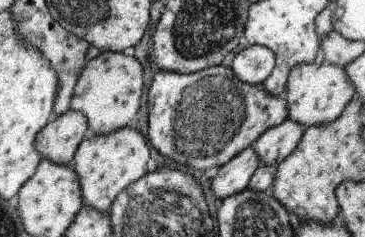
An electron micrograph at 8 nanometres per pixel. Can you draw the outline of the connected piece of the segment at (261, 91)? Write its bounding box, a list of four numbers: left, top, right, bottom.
[146,64,287,170]

